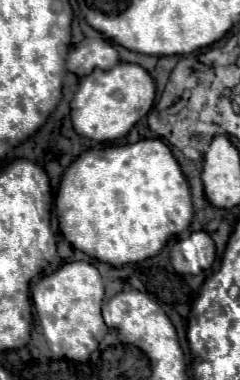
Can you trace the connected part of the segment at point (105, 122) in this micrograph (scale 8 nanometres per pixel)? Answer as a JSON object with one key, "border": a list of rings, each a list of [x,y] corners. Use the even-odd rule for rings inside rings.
{"border":[[[119,62],[115,68],[103,72],[97,70],[79,80],[79,88],[71,100],[71,122],[75,132],[85,138],[107,142],[129,134],[129,130],[141,120],[153,106],[155,82],[137,64]]]}

